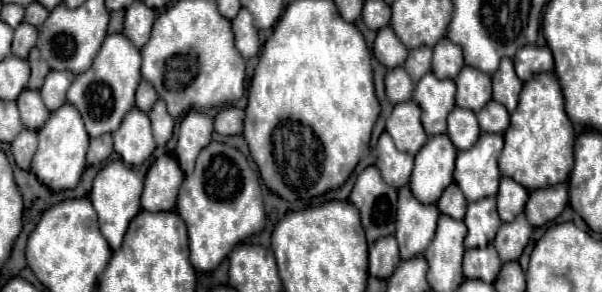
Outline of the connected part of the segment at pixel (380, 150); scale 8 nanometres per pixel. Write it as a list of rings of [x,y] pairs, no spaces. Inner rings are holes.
[[[382,132],[376,144],[376,166],[382,174],[382,178],[386,178],[388,186],[394,188],[402,188],[408,184],[410,174],[412,174],[412,166],[414,166],[414,156],[396,150],[392,138],[388,132]]]

